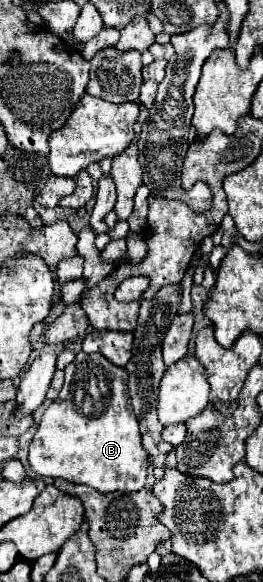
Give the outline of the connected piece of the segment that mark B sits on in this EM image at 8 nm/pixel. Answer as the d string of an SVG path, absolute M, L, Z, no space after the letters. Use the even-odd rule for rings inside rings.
M77 353L75 361L65 367L65 385L59 397L45 409L41 423L37 425L35 437L29 445L29 467L37 477L63 477L73 483L89 485L97 491L139 491L145 485L147 477L147 451L141 447L141 433L135 413L131 411L127 395L127 371L107 363L99 353ZM91 397L91 405L85 405L83 399Z

